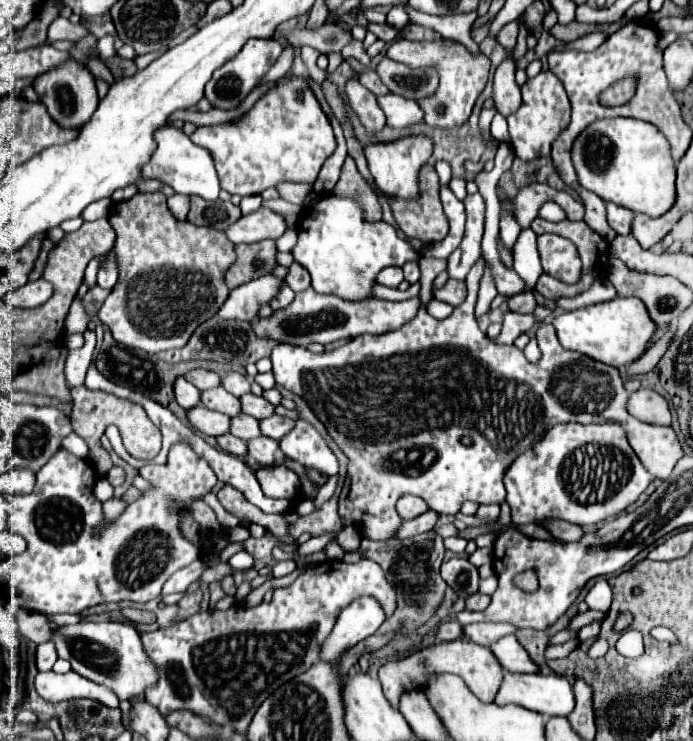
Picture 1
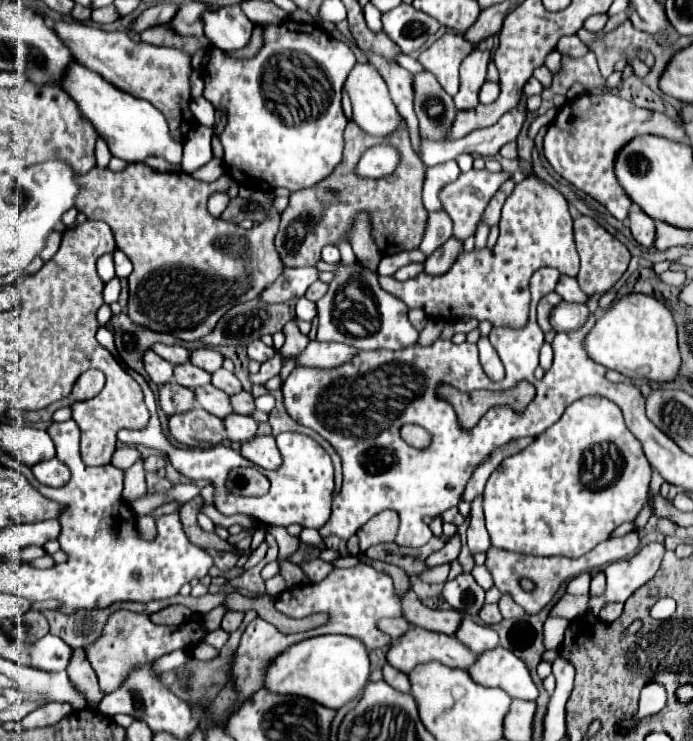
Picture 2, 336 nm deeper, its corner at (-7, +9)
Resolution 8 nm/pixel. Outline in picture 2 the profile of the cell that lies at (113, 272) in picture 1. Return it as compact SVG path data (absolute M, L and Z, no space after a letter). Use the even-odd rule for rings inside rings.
M115 250L115 272L119 278L127 278L131 274L133 266L131 266L131 260L121 252L121 250Z

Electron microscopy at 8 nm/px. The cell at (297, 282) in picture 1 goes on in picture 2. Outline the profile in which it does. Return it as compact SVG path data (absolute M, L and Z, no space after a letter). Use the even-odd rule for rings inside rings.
M317 280L315 284L311 284L309 286L309 290L307 290L307 294L305 294L305 298L307 300L311 300L311 302L317 302L319 298L323 298L325 296L325 292L327 292L327 284L325 282L321 282L321 280Z

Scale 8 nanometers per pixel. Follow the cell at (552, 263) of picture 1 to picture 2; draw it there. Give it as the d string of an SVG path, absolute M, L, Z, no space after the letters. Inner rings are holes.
M531 176L517 184L507 198L499 231L493 248L485 246L483 250L461 252L449 272L441 276L421 272L417 278L405 282L381 276L381 288L395 298L401 298L409 308L421 308L429 318L449 322L471 316L479 322L489 320L493 326L501 328L521 328L529 318L529 278L535 270L551 266L565 276L577 276L579 272L579 254L573 242L573 218L563 194L547 182Z

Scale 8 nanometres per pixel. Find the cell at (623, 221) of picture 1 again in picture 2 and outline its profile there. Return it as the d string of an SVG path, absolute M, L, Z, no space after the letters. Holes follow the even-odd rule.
M633 208L629 212L629 228L633 238L643 246L643 248L653 248L655 244L655 220L649 218L645 212Z

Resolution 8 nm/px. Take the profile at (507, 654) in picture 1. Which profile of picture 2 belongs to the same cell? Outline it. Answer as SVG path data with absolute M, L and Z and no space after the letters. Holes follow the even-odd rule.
M471 618L461 620L461 626L457 628L455 638L459 642L463 642L475 654L481 654L481 652L487 652L487 650L493 650L499 646L497 632L485 624L473 622Z

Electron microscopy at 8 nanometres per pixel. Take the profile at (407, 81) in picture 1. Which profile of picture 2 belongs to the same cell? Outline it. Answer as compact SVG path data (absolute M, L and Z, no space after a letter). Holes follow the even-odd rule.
M427 70L415 76L415 112L419 118L421 138L433 138L437 142L447 140L445 130L453 126L457 108L453 98Z

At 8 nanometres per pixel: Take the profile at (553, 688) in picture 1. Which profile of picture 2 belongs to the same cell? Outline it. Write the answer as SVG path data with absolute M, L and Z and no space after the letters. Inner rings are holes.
M497 648L479 654L477 662L469 666L469 676L473 682L489 688L501 688L511 698L537 700L537 686L533 684L527 666L509 650Z

